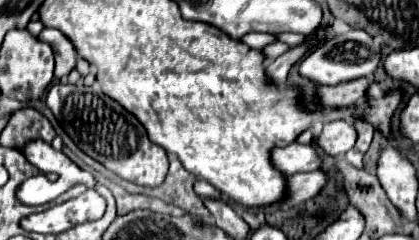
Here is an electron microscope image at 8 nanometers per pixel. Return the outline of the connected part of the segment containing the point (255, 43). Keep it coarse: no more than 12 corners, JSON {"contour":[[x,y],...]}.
{"contour":[[247,33],[241,37],[245,45],[261,49],[273,43],[273,35]]}

